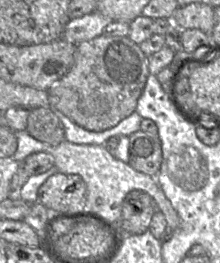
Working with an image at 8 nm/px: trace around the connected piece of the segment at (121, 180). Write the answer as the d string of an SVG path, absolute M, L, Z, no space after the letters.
M65 139L57 146L50 147L49 151L44 152L50 152L53 155L54 166L58 172L77 174L82 178L86 184L85 209L100 216L109 224L119 227L122 215L122 202L130 192L141 190L153 197L157 204L157 209L165 216L170 231L178 228L180 218L158 185L156 176L149 176L133 169L128 163L111 155L103 145L75 144Z

